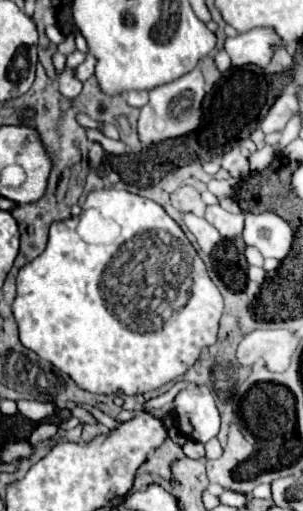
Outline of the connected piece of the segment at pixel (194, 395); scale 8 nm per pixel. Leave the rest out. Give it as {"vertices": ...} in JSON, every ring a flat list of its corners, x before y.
{"vertices":[[191,386,181,390,171,402,177,428,183,436,205,444,219,432,219,412,215,396,207,386]]}

